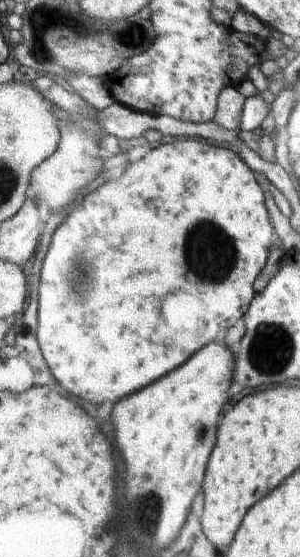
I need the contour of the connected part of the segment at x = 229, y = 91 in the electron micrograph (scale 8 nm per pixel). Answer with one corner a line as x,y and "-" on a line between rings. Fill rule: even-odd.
224,87
218,95
217,111
212,121
228,131
240,131
240,115
244,100
244,95
237,88

